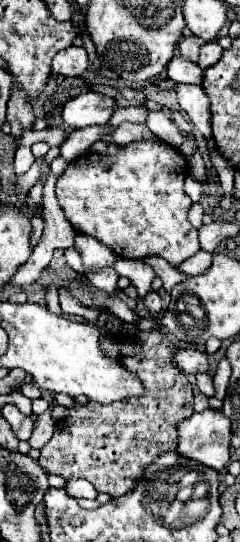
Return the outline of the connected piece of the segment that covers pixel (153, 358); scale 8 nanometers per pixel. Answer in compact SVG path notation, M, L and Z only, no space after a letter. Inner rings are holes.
M128 323L120 329L118 333L124 339L136 339L142 345L142 357L124 357L128 369L132 373L138 373L138 377L144 381L144 395L142 397L130 397L124 401L114 401L110 405L98 405L98 403L88 403L88 405L74 405L64 419L56 423L54 437L40 449L40 465L52 473L60 475L66 481L84 477L88 479L96 491L108 493L110 497L120 497L126 495L134 485L142 479L146 473L146 467L150 467L162 453L174 451L174 437L176 437L176 427L178 421L190 417L194 413L194 391L188 381L188 377L174 365L174 343L160 333L158 329L154 331L138 331L134 323Z

